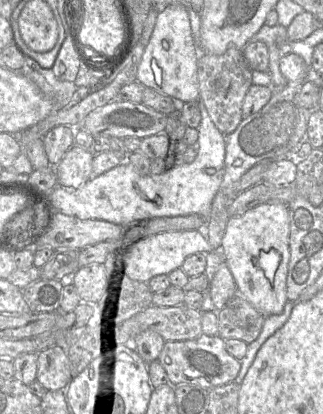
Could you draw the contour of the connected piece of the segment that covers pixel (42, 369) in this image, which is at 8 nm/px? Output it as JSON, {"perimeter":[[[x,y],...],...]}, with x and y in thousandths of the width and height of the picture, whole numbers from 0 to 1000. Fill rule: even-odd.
{"perimeter":[[[189,833],[158,836],[115,855],[111,918],[142,942],[198,942],[217,925],[220,879]]]}

